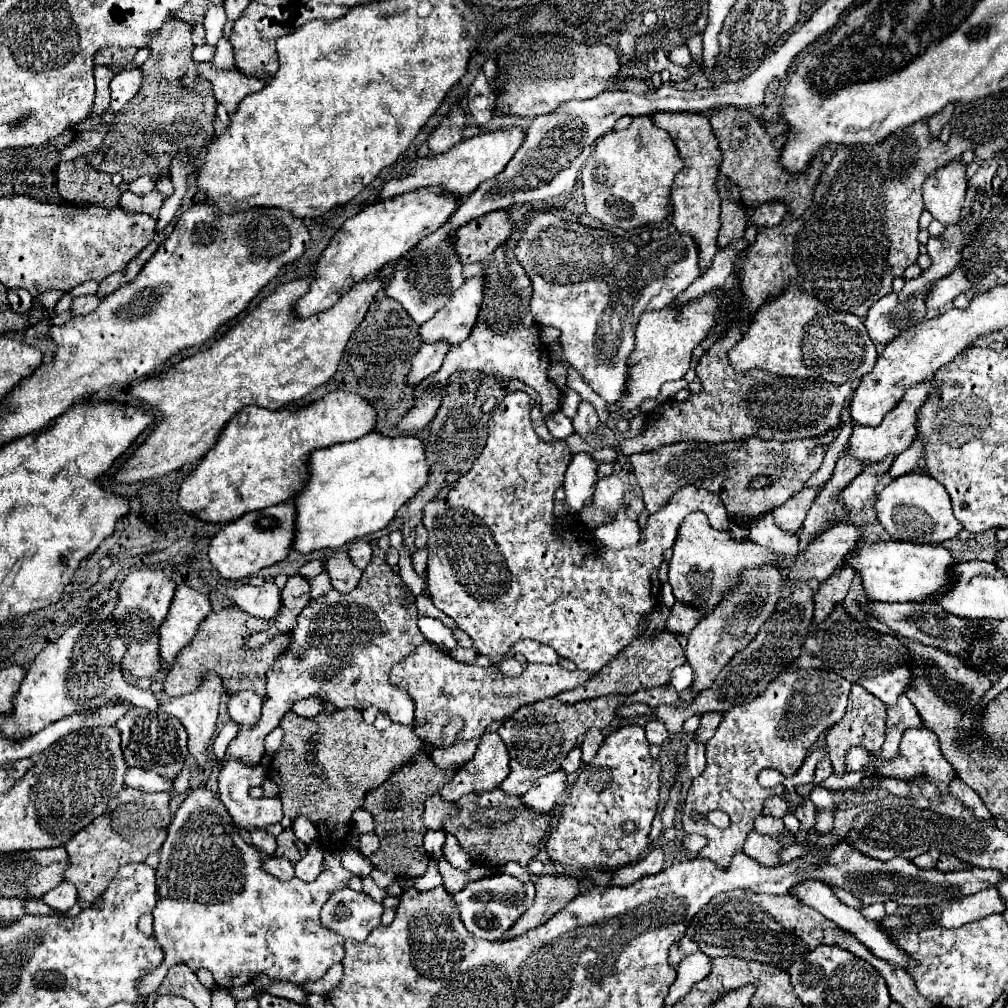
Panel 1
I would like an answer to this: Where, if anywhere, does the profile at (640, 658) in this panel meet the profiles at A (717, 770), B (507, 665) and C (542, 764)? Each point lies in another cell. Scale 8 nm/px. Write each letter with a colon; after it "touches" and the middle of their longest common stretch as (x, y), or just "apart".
A: apart
B: apart
C: touches (608, 695)

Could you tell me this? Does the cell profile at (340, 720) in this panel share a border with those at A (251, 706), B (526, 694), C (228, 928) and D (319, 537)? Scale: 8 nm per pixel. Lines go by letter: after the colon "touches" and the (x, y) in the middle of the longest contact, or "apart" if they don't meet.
A: apart
B: touches (417, 736)
C: touches (333, 848)
D: apart

